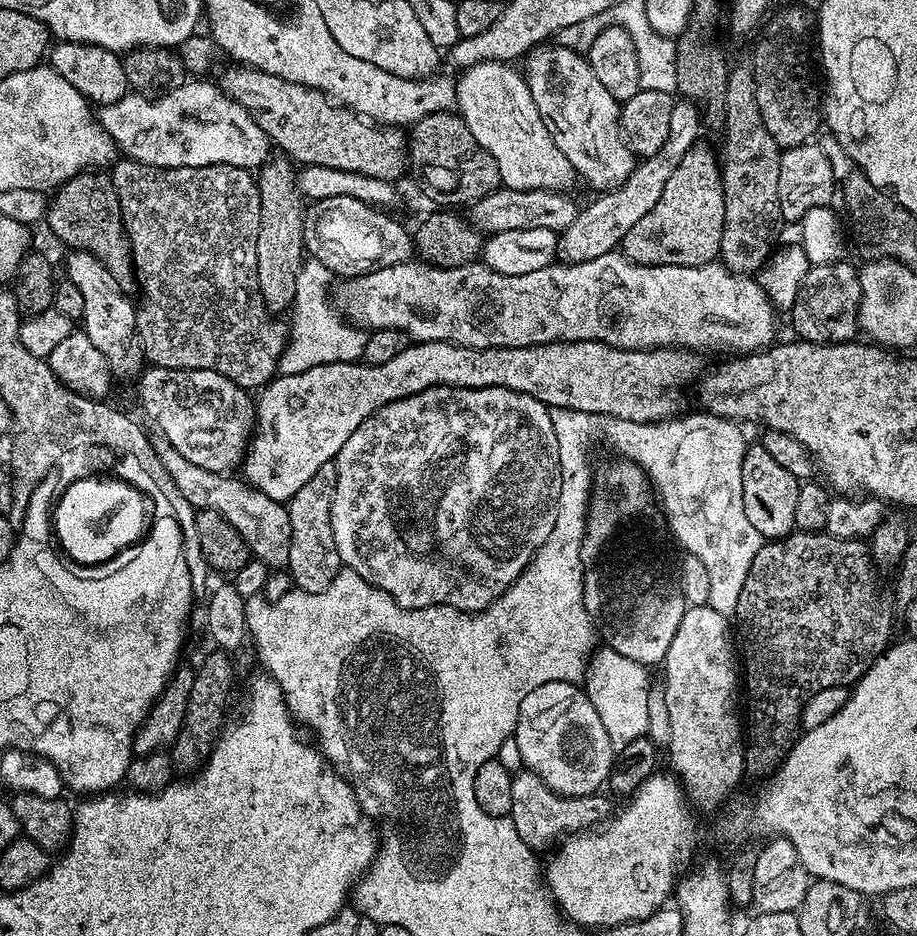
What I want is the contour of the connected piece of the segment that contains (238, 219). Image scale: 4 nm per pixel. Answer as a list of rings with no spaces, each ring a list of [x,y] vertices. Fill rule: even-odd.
[[[121,159],[111,169],[110,175],[118,190],[122,206],[124,229],[132,247],[134,276],[140,279],[140,292],[144,301],[139,301],[136,309],[136,329],[144,347],[144,357],[149,365],[157,368],[193,368],[194,370],[214,370],[239,388],[260,390],[277,375],[284,348],[288,345],[289,325],[277,318],[264,305],[258,282],[258,222],[260,221],[260,191],[256,176],[247,168],[207,164],[197,168],[155,168],[149,164],[139,164],[137,160]]]

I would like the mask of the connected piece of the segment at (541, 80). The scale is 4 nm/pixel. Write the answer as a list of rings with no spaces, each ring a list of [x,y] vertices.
[[[541,46],[527,57],[526,63],[522,75],[530,86],[534,106],[538,106],[550,138],[554,138],[554,146],[566,154],[577,177],[592,188],[600,188],[596,190],[611,190],[624,184],[635,171],[638,157],[622,135],[622,104],[598,82],[587,59],[572,49]]]

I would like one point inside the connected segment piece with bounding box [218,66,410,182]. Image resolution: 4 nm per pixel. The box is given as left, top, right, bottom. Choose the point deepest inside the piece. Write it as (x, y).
(311, 129)

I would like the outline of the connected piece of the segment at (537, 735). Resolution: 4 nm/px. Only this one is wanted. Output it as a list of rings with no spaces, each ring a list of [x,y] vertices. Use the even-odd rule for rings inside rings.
[[[546,682],[542,686],[538,686],[538,690],[530,690],[530,694],[526,694],[526,699],[522,701],[520,713],[518,714],[518,722],[514,733],[515,744],[516,752],[520,755],[521,762],[524,763],[521,765],[527,771],[538,774],[538,778],[542,778],[542,782],[546,782],[546,786],[550,786],[550,790],[554,790],[559,796],[591,797],[592,792],[596,792],[600,787],[605,787],[608,784],[608,775],[612,772],[614,749],[610,742],[610,734],[606,734],[606,726],[602,726],[602,718],[598,718],[598,710],[594,710],[594,706],[588,701],[587,691],[583,687],[570,682]]]

